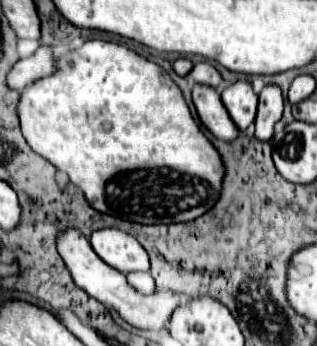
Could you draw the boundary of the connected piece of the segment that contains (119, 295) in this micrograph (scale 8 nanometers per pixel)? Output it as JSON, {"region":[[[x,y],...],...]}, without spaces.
{"region":[[[77,229],[71,231],[63,231],[57,239],[57,249],[59,255],[63,257],[67,269],[71,271],[73,281],[85,291],[89,293],[93,299],[97,299],[99,303],[103,303],[109,309],[115,309],[129,325],[137,327],[137,329],[157,329],[169,323],[171,311],[179,305],[179,297],[173,293],[153,293],[153,295],[141,295],[137,293],[127,281],[125,275],[119,273],[117,269],[109,267],[105,261],[101,261],[97,257],[97,253],[93,251],[91,243],[87,237],[83,237]]]}

